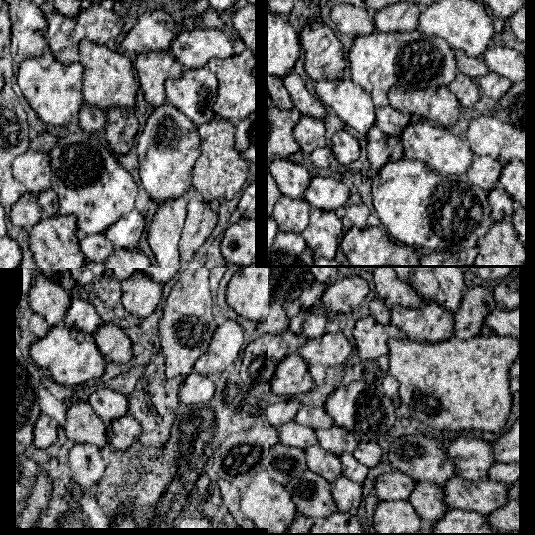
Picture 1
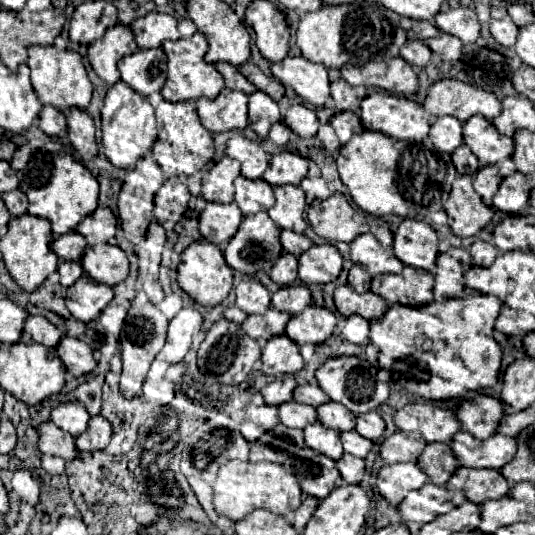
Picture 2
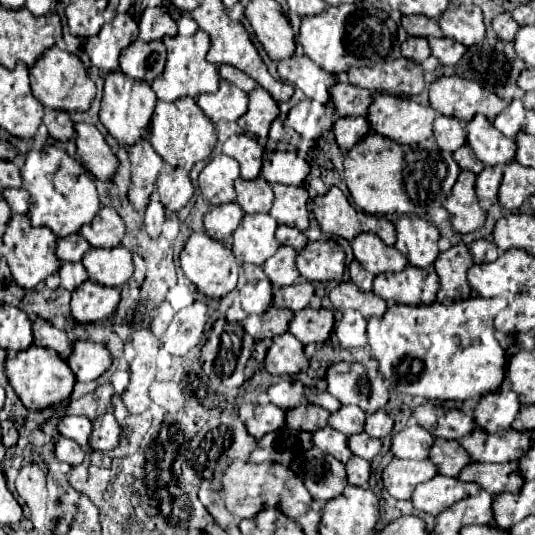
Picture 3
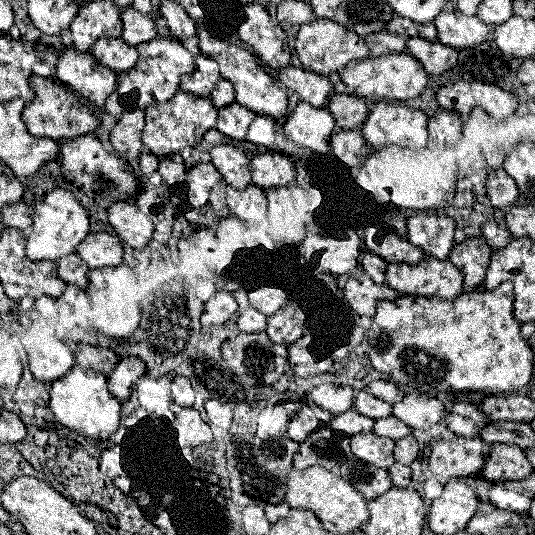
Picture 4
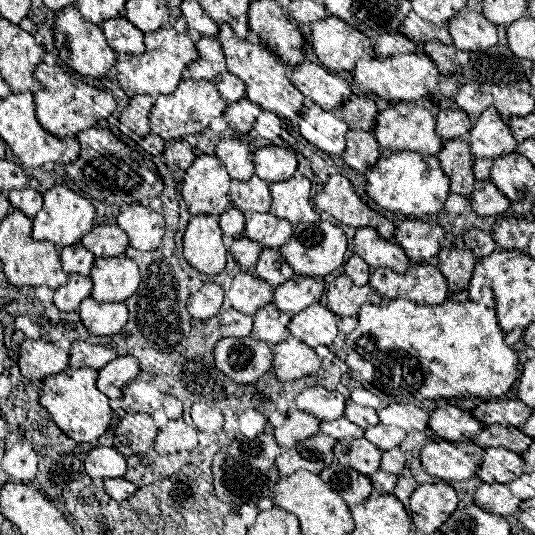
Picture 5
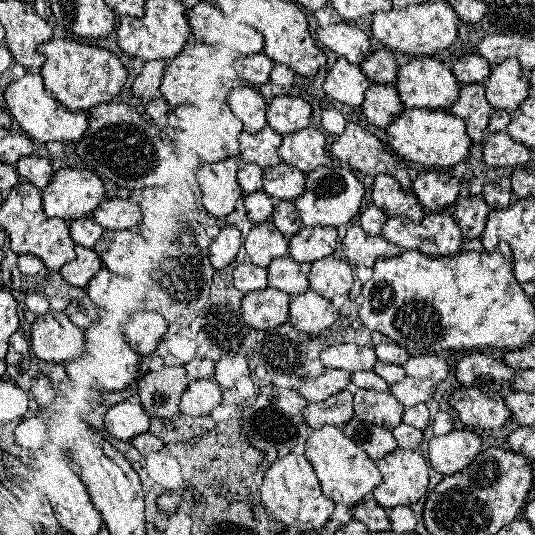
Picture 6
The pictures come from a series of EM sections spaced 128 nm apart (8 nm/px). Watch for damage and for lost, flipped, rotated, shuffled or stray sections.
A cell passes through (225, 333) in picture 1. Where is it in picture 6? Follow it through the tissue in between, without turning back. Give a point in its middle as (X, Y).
(223, 250)

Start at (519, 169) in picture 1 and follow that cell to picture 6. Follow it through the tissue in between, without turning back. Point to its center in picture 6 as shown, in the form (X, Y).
(507, 88)

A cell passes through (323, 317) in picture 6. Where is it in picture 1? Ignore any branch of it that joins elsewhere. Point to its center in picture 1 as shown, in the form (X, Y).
(292, 378)

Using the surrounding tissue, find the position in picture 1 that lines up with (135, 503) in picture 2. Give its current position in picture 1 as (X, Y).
(168, 504)

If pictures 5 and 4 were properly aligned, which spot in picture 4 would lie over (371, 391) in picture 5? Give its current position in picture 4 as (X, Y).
(391, 386)

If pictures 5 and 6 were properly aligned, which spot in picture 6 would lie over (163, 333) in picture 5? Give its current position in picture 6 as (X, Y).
(179, 285)

